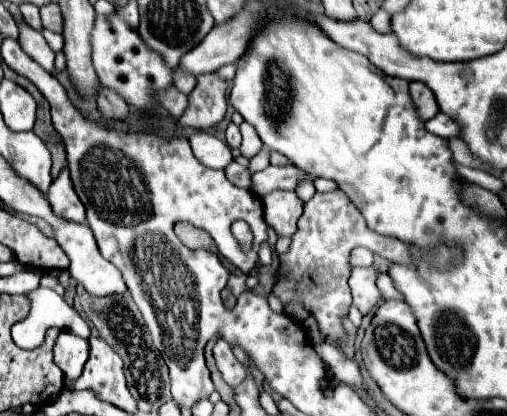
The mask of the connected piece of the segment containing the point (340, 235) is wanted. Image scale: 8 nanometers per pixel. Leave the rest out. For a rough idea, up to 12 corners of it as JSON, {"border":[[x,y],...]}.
{"border":[[315,193],[273,285],[325,337],[345,339],[349,253],[409,247],[371,231],[341,193]]}

